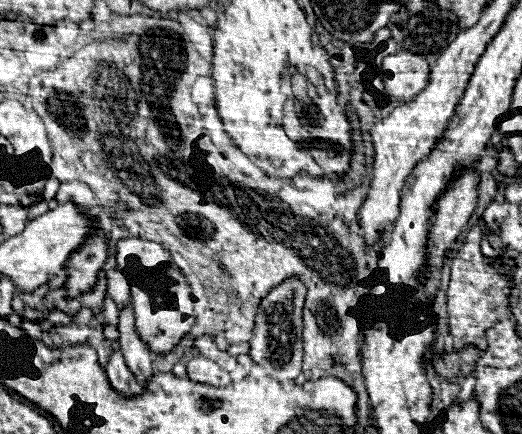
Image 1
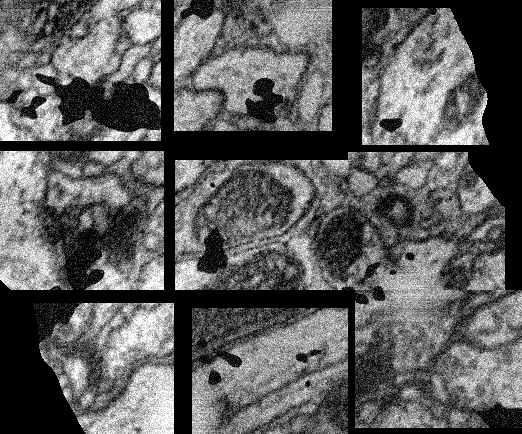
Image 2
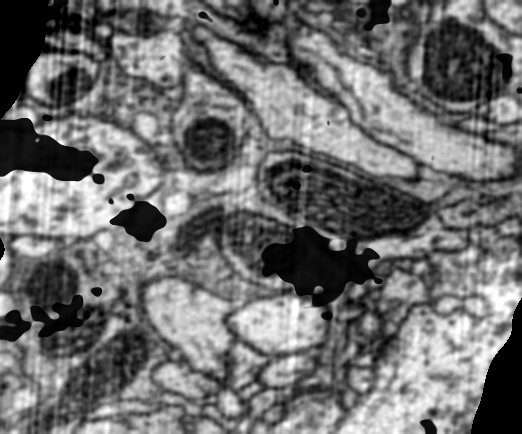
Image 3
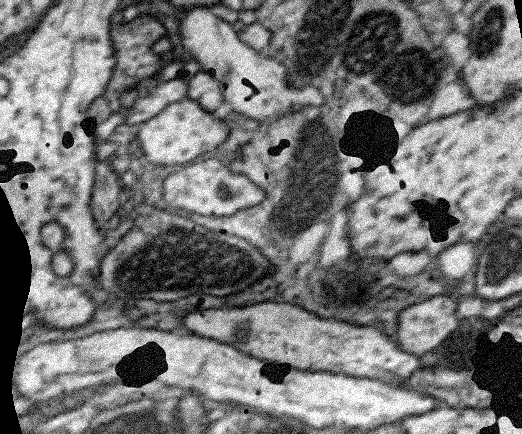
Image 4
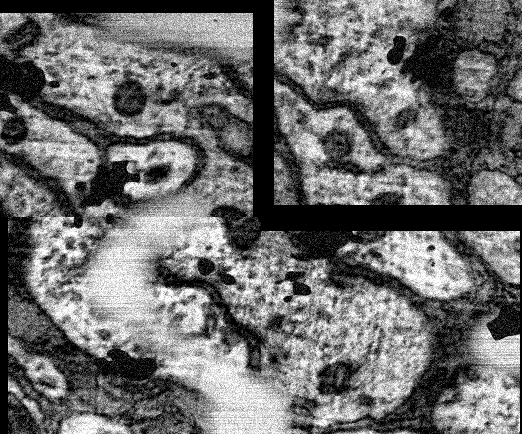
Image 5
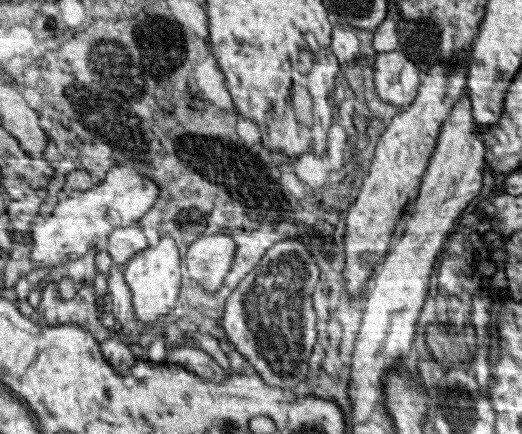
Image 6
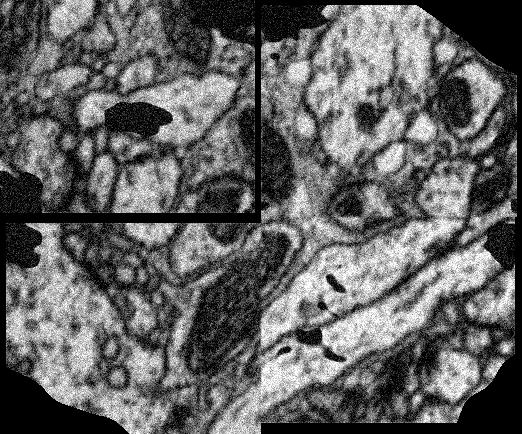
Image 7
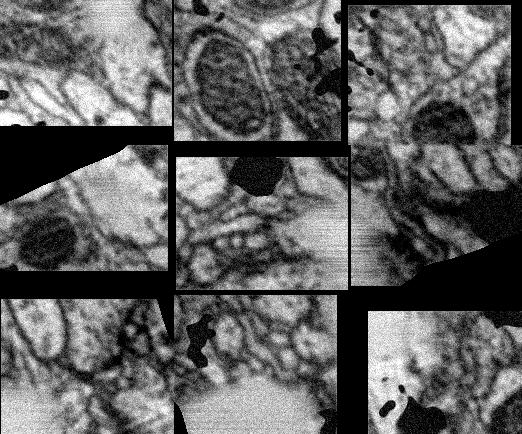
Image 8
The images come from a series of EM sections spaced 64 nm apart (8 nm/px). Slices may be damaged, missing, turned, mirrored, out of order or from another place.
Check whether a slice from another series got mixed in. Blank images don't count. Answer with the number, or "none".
5

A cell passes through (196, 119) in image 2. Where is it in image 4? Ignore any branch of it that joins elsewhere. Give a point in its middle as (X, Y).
(180, 132)

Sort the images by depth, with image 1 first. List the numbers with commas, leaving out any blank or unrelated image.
1, 6, 4, 7, 3, 8, 2

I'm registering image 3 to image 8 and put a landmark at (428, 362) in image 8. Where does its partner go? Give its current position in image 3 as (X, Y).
(343, 92)

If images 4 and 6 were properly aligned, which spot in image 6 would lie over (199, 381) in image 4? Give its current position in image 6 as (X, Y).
(408, 311)

